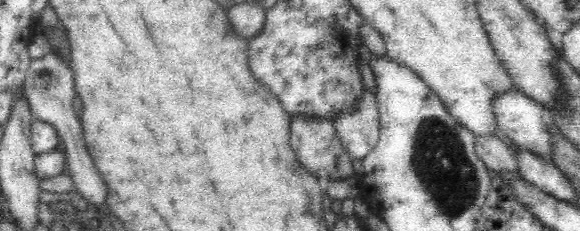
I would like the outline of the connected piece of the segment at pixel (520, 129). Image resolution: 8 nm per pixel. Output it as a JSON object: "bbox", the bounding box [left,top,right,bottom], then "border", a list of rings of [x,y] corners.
{"bbox":[492,89,552,159],"border":[[[515,89],[499,92],[492,99],[492,110],[497,129],[501,129],[515,145],[521,146],[541,158],[552,159],[552,143],[550,143],[550,135],[543,118],[543,107],[535,103],[528,95]]]}

